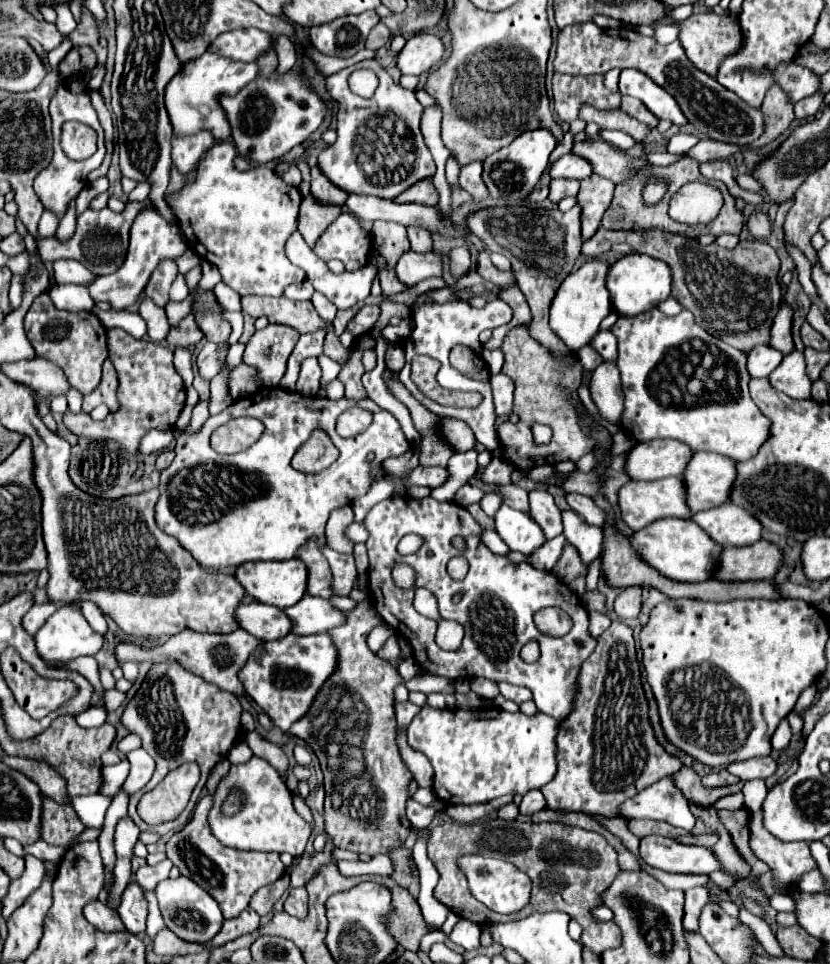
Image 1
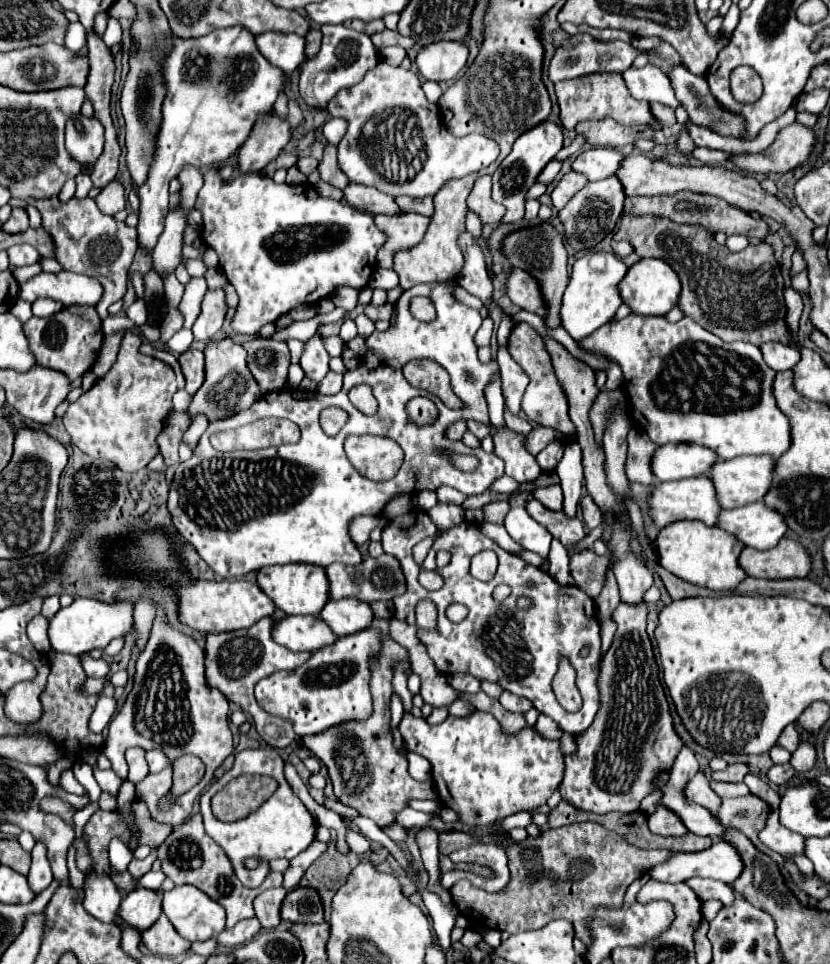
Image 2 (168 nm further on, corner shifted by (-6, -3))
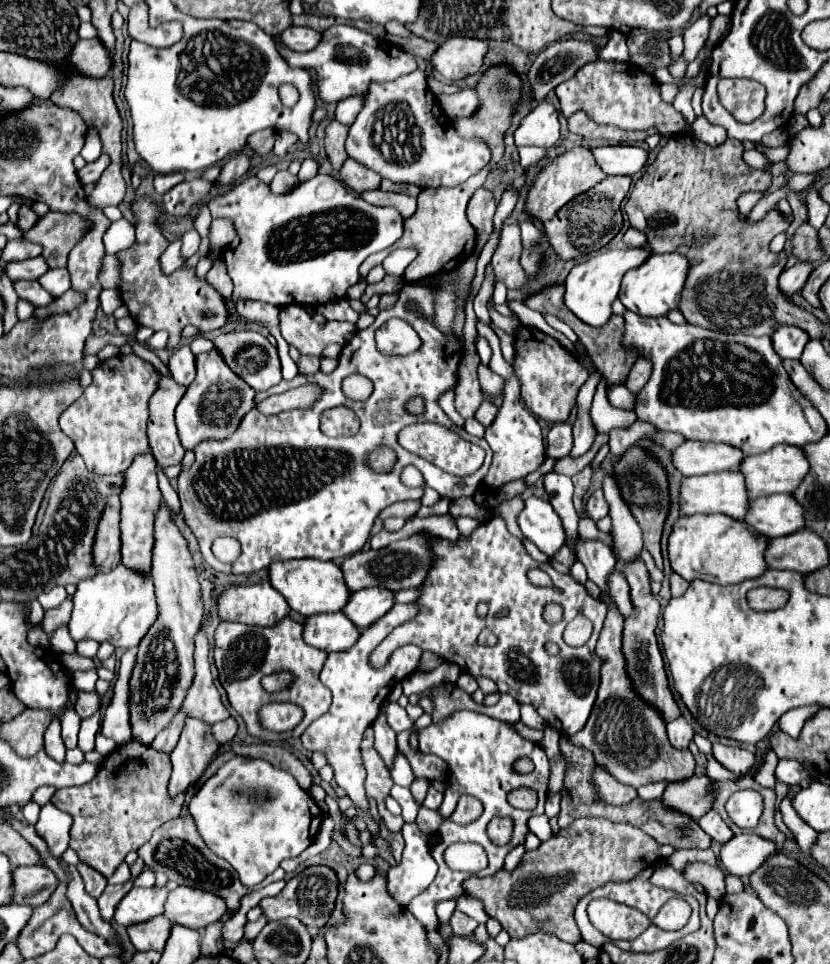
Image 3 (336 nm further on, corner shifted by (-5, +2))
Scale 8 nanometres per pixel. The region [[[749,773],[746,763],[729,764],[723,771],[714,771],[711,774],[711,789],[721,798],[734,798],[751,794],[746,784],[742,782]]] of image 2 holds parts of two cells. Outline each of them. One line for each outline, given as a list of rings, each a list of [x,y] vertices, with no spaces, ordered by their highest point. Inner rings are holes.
[[[746,763],[729,764],[723,771],[714,771],[711,774],[713,781],[726,781],[732,784],[742,782],[744,776],[749,773],[749,767]]]
[[[709,781],[711,789],[721,798],[734,798],[739,796],[744,796],[746,794],[751,794],[746,784],[743,782],[738,782],[732,784],[726,781]]]

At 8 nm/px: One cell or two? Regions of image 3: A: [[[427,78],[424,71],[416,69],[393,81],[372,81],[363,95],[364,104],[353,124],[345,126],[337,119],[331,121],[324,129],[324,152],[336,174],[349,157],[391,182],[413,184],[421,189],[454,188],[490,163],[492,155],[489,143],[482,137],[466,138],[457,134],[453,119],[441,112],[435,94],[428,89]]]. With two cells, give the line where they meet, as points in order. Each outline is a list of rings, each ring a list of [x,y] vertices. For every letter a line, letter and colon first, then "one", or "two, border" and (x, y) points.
A: two, border (349, 126), (343, 143), (345, 153), (348, 156)

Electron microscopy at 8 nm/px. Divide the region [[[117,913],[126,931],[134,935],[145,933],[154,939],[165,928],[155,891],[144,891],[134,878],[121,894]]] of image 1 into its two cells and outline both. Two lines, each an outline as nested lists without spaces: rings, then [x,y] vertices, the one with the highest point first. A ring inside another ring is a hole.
[[[131,879],[121,894],[117,913],[122,919],[128,933],[137,935],[145,933],[148,925],[150,905],[142,889],[135,879]]]
[[[145,891],[145,896],[150,905],[148,925],[145,934],[151,939],[154,939],[165,928],[165,922],[161,918],[155,891]]]

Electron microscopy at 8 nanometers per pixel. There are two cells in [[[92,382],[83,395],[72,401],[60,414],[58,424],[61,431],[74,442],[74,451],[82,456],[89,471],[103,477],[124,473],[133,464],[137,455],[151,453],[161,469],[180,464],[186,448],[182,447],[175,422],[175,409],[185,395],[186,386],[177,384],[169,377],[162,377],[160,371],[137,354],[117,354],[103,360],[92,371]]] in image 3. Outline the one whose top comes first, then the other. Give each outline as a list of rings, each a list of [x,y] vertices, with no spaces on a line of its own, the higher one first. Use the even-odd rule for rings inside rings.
[[[117,354],[92,371],[92,382],[83,395],[60,414],[61,431],[74,442],[89,471],[103,477],[124,473],[137,455],[150,453],[148,401],[162,378],[160,371],[137,354]]]
[[[162,377],[158,383],[157,390],[153,393],[153,397],[148,401],[150,417],[147,424],[147,435],[150,453],[155,458],[157,466],[161,467],[161,469],[180,464],[186,452],[186,448],[182,447],[175,422],[175,409],[177,409],[186,390],[186,386],[177,384],[172,378]]]

